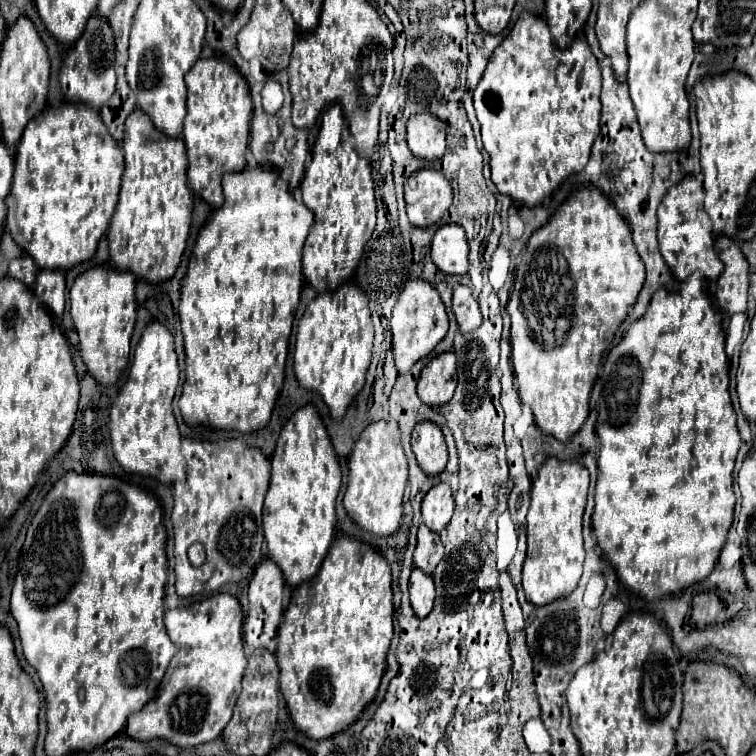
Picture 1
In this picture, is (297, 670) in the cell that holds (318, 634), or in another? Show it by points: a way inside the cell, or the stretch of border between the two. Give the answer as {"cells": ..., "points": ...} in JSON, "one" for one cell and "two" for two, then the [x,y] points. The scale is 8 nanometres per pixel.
{"cells":"one","points":[[299,652]]}

